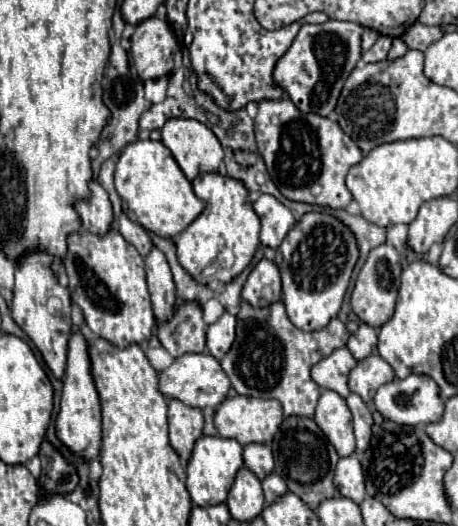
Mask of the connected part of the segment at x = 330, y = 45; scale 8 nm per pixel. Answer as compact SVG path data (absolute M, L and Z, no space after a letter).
M329 19L323 25L303 25L287 49L287 53L275 65L275 81L285 89L287 97L295 103L295 107L303 113L331 115L343 83L355 69L361 59L361 35L365 27L351 21L335 21Z

